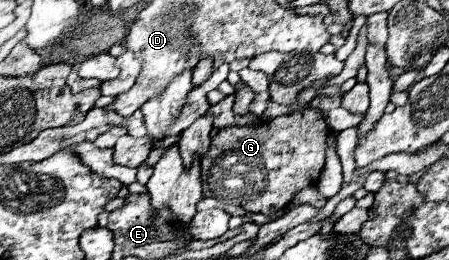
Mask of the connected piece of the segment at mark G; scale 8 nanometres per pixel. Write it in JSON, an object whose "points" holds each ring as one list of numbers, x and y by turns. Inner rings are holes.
{"points":[[312,102,298,106,294,112,278,116,258,126,230,126,222,128,210,142,208,152,202,156,202,194,222,198,224,204,236,204,250,212,274,214,290,204,294,194,302,188,314,186,324,168,328,148,328,124,324,112,314,108]]}

